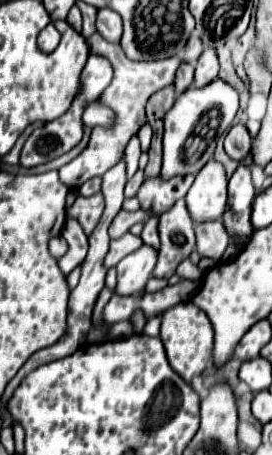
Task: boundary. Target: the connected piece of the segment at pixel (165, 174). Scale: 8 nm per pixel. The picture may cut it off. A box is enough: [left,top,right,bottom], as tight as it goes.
[160,79,238,179]

